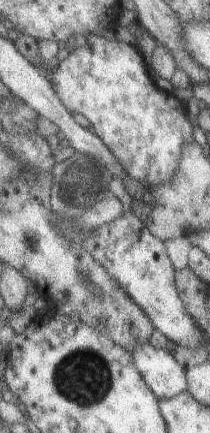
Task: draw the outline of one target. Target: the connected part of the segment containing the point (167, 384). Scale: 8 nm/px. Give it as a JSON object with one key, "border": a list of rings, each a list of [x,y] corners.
{"border":[[[147,343],[142,346],[141,349],[134,352],[134,354],[138,369],[161,400],[172,399],[189,391],[189,369],[184,367],[183,364],[180,363],[180,360],[170,350],[160,350],[160,348],[156,348],[156,346]]]}

